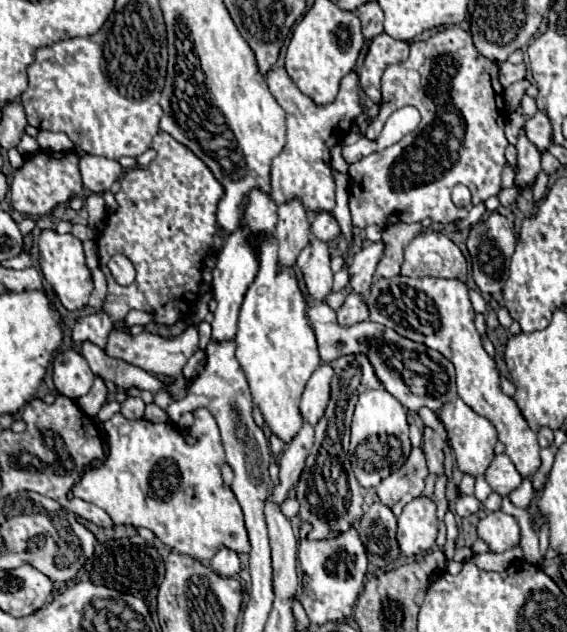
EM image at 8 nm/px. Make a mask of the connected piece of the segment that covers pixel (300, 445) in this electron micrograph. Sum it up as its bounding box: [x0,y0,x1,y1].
[270,422,314,504]

